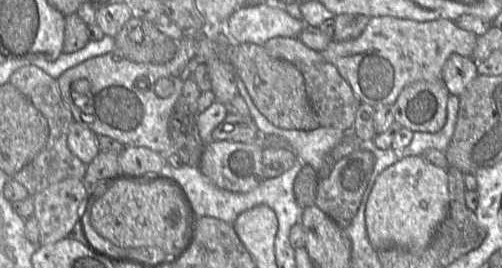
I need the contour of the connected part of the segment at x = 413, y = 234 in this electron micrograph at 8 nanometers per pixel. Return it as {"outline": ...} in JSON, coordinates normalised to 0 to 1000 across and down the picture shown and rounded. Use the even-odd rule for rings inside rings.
{"outline":[[[835,582],[799,590],[749,668],[727,772],[729,858],[751,933],[781,918],[841,940],[857,910],[894,776],[890,634]]]}

